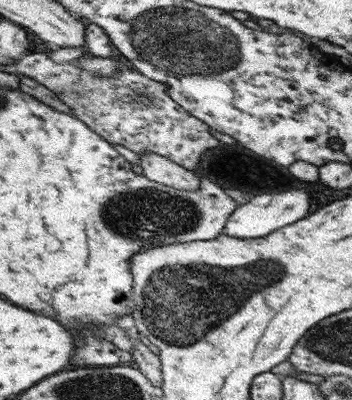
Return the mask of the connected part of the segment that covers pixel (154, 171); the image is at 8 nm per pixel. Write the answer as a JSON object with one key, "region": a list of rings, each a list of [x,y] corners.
{"region":[[[150,151],[138,153],[141,160],[143,176],[146,178],[183,191],[196,191],[200,187],[201,179],[194,172],[184,169],[172,160]]]}

